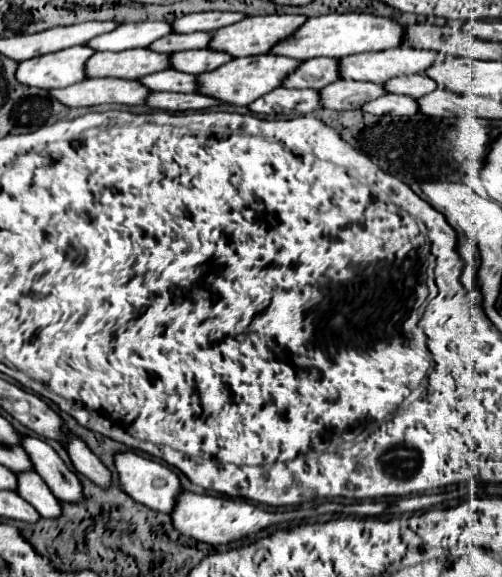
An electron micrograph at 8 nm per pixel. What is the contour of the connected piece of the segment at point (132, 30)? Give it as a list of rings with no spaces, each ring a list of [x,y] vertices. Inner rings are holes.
[[[166,21],[124,23],[118,29],[104,33],[94,41],[88,41],[88,45],[94,45],[96,51],[122,51],[122,49],[134,49],[134,47],[148,47],[156,39],[170,33],[172,33],[172,25]],[[150,35],[158,35],[158,37],[150,37]]]

